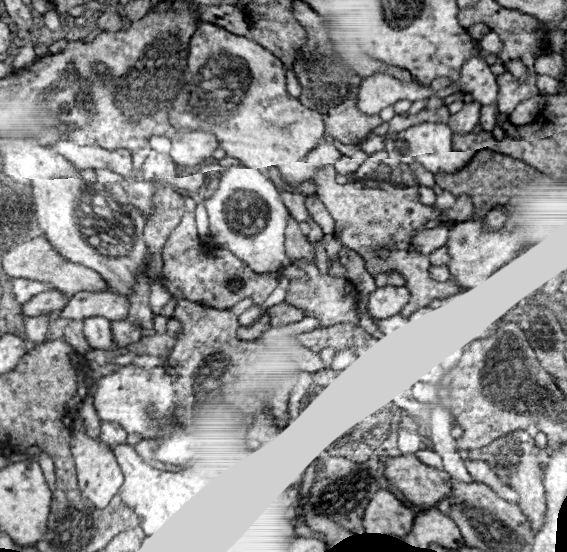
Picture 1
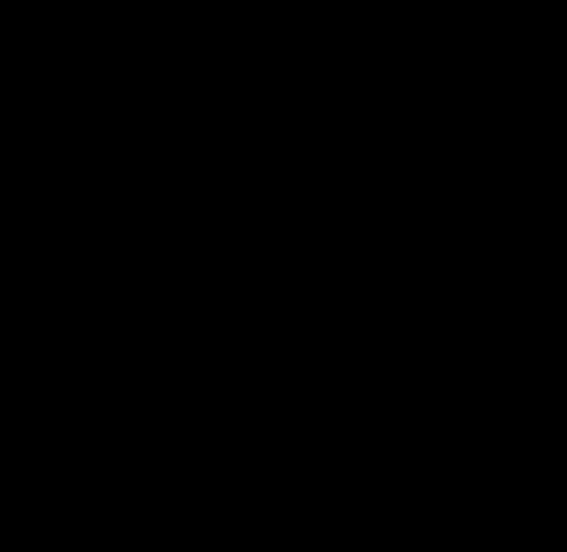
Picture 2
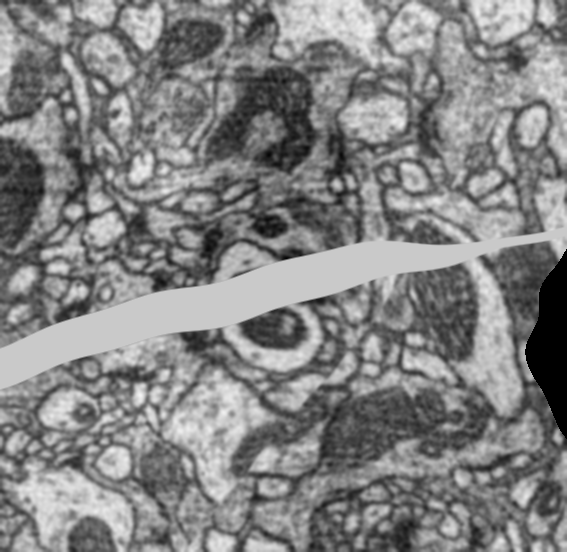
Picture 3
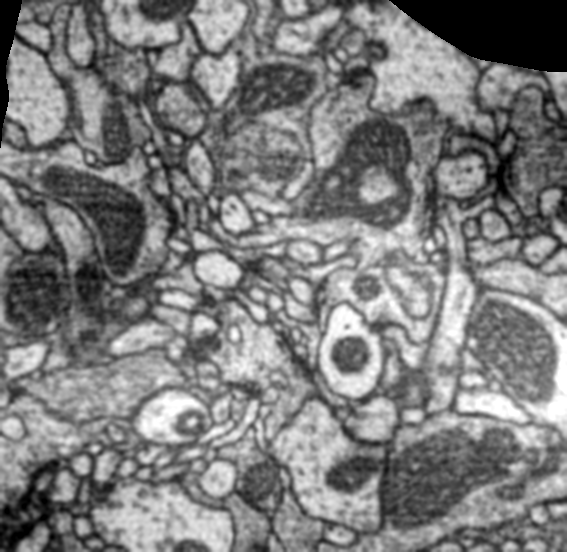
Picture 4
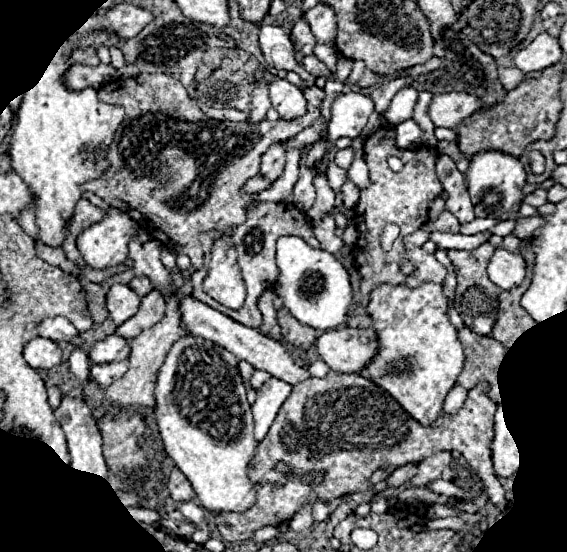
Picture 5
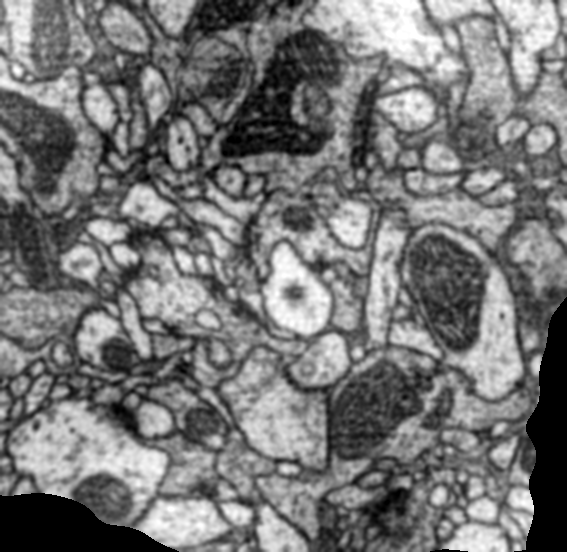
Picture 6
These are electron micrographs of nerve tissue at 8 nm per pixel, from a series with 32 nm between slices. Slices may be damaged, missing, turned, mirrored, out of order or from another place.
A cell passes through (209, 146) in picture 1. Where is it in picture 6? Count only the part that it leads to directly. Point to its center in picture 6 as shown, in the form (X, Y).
(326, 362)

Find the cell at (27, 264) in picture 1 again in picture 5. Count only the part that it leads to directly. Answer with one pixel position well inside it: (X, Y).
(136, 389)

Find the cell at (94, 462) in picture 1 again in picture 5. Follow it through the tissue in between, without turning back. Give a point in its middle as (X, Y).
(7, 193)

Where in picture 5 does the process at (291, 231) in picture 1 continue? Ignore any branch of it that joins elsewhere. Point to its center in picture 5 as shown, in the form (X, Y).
(324, 200)

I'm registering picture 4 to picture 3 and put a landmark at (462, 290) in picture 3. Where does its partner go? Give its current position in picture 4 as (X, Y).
(535, 339)

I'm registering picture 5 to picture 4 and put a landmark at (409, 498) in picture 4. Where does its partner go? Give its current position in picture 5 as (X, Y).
(383, 419)

